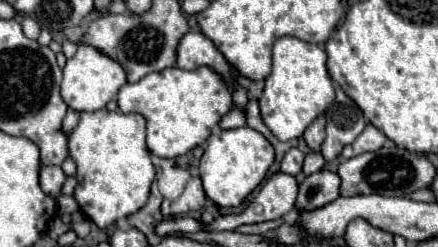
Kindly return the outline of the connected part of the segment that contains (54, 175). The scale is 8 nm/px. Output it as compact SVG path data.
M44 165L40 167L40 185L46 195L58 197L64 179L66 179L66 175L60 167L44 167Z

